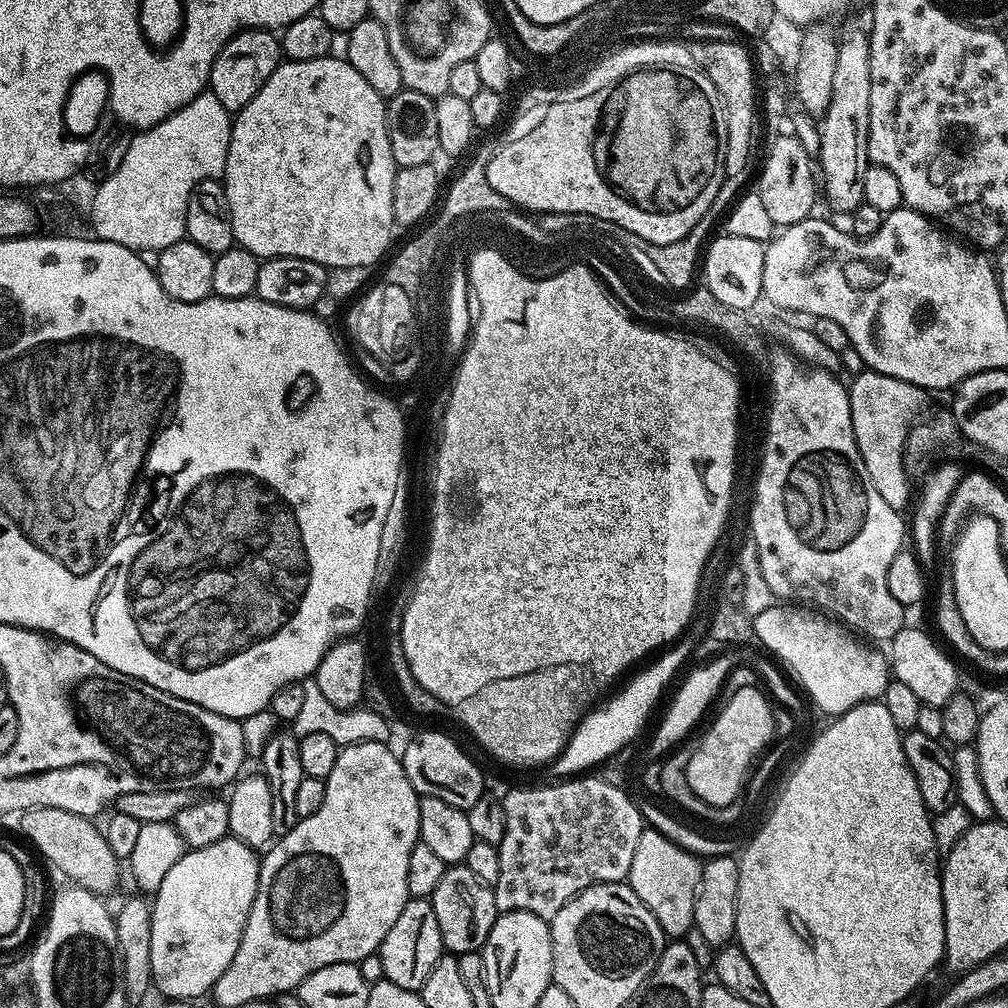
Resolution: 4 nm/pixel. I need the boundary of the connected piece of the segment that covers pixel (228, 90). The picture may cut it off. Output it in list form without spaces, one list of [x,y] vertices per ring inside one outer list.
[[[245,30],[236,33],[218,54],[214,66],[208,75],[210,91],[222,102],[229,114],[243,110],[246,102],[262,90],[262,86],[274,74],[274,70],[282,63],[282,49],[277,33],[272,30]]]

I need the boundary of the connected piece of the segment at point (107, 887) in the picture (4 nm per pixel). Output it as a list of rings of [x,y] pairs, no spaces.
[[[34,806],[21,813],[19,820],[20,828],[29,841],[24,840],[37,853],[40,851],[68,882],[77,888],[85,888],[100,898],[115,890],[116,883],[120,880],[121,865],[110,846],[106,846],[103,831],[97,825],[95,828],[91,819],[76,815],[64,807]]]

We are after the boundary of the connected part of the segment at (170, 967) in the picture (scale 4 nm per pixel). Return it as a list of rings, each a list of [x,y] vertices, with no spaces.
[[[223,838],[211,844],[210,846],[202,846],[201,848],[193,848],[185,851],[183,854],[177,855],[173,865],[170,866],[169,872],[162,878],[161,884],[154,893],[154,899],[151,901],[152,925],[150,926],[150,966],[152,967],[152,984],[158,991],[168,1000],[187,1000],[195,1002],[199,996],[204,996],[215,989],[218,978],[222,978],[222,974],[226,974],[226,966],[230,966],[230,962],[234,962],[234,954],[238,954],[238,946],[240,939],[244,933],[244,927],[248,921],[248,915],[252,909],[252,903],[256,897],[258,890],[258,878],[260,877],[261,857],[257,855],[253,847],[244,844],[240,839]]]

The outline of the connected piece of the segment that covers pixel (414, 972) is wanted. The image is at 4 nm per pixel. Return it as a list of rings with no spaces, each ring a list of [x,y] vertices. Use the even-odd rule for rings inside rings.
[[[409,899],[402,914],[398,914],[398,922],[390,926],[390,934],[386,934],[386,938],[380,943],[378,953],[382,962],[383,979],[394,982],[394,986],[419,992],[430,970],[434,970],[442,955],[438,918],[434,918],[434,910],[427,899]]]

